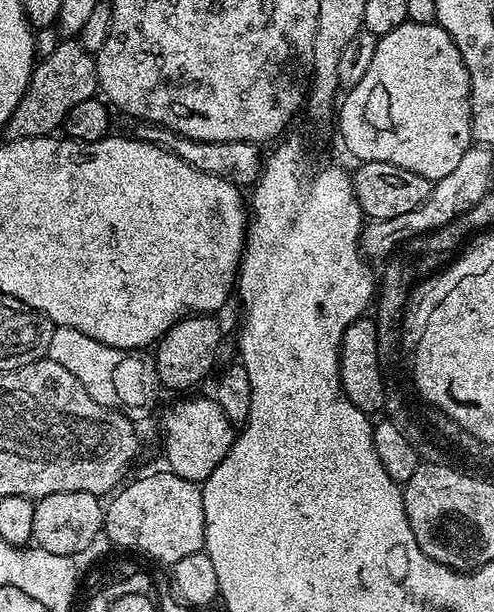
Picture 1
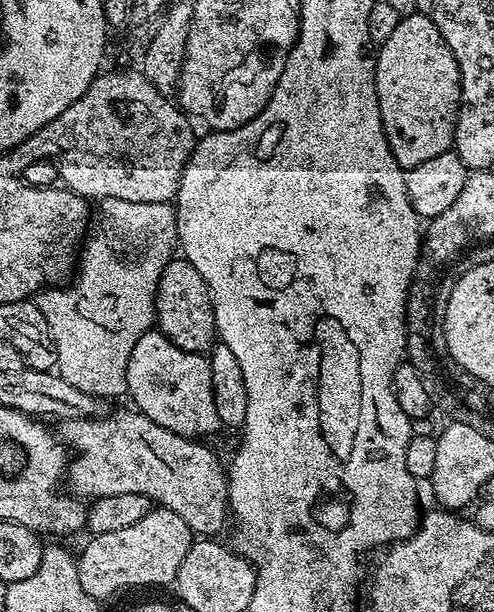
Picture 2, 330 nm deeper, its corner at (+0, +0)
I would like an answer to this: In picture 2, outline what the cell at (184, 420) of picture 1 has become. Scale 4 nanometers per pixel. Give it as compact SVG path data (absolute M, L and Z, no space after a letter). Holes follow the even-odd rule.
M153 330L138 338L130 354L130 366L126 366L126 382L127 395L136 403L133 405L158 426L189 438L208 438L204 436L221 431L218 410L214 410L208 356L174 346L163 332Z

